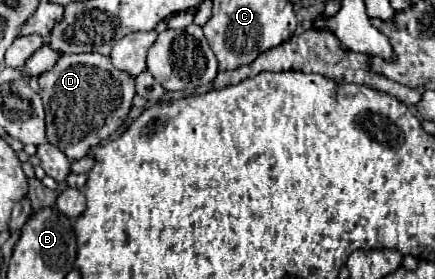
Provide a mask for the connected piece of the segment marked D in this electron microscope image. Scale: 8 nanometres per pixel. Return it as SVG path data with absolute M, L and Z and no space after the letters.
M61 54L55 66L39 76L39 86L41 86L41 98L47 114L47 142L57 146L65 156L73 162L83 158L91 148L99 146L101 142L109 140L109 136L125 122L129 110L131 110L131 100L135 96L135 76L129 72L117 70L111 64L109 56L103 54Z

